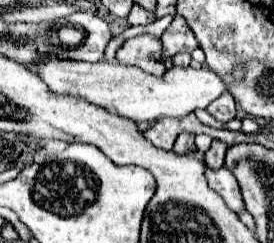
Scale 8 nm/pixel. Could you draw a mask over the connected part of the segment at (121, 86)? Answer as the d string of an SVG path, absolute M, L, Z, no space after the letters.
M38 52L36 60L32 62L32 70L42 78L42 82L60 96L82 98L94 106L100 106L108 112L116 112L118 116L132 118L134 122L150 122L162 116L176 116L182 118L196 108L208 108L224 92L230 92L230 86L210 68L176 68L172 66L162 76L148 74L136 66L124 64L110 64L110 62L78 62L68 58L58 58L50 54Z

